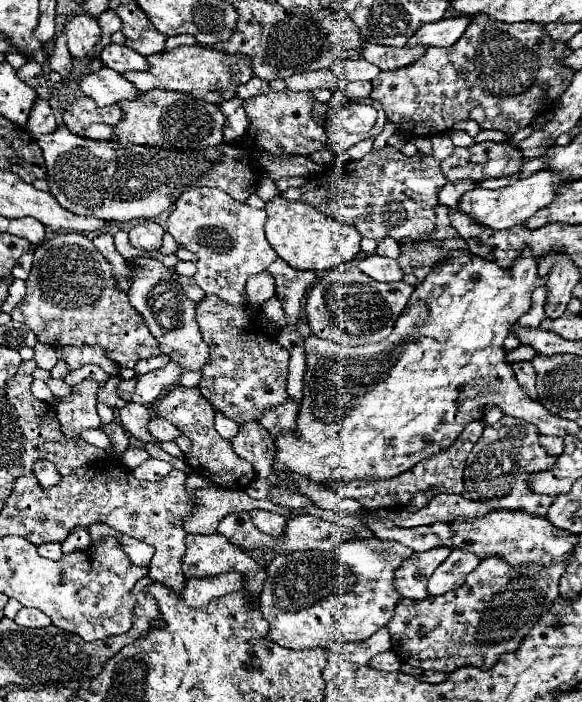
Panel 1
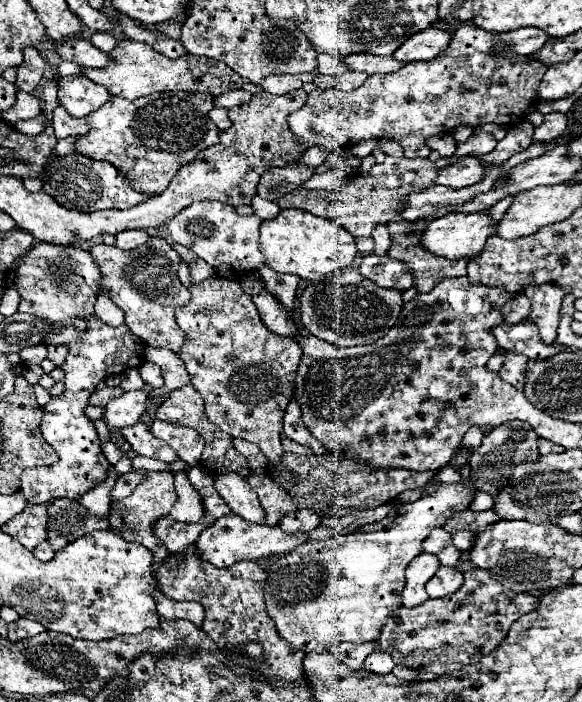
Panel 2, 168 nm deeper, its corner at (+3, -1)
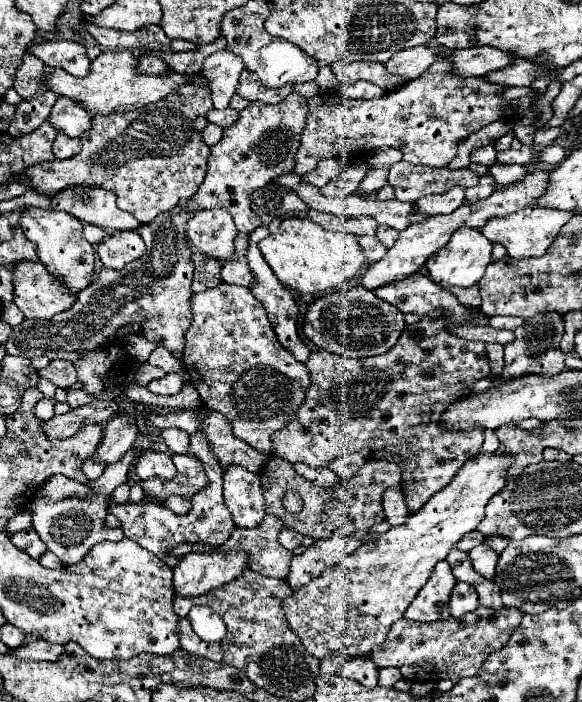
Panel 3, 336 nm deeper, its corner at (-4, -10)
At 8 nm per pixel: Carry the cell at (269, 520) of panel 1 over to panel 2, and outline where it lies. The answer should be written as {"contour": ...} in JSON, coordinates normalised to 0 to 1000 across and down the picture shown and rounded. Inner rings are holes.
{"contour":[[[381,674],[368,679],[368,694],[402,734],[416,736],[426,745],[447,748],[454,742],[454,728],[447,722],[443,705],[423,679],[412,679],[405,674]]]}

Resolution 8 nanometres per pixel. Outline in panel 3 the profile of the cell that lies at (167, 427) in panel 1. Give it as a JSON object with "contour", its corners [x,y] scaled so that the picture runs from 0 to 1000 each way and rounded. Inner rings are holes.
{"contour":[[[290,610],[290,613],[280,613],[277,615],[280,621],[280,630],[287,632],[287,638],[297,644],[297,647],[321,647],[321,650],[335,650],[328,644],[328,635],[325,635],[325,618],[308,613],[308,610]]]}

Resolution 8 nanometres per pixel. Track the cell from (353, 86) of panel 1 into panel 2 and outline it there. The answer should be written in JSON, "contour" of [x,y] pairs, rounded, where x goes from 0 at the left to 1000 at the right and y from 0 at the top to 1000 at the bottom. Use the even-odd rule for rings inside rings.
{"contour":[[[595,101],[595,104],[588,104],[588,107],[581,110],[581,124],[584,124],[588,130],[608,130],[608,127],[622,124],[629,113],[632,113],[632,107],[625,107],[625,104],[619,104],[619,101]]]}

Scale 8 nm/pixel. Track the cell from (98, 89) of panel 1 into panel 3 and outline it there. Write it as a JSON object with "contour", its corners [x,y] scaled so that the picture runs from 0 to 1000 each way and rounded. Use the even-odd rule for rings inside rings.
{"contour":[[[105,137],[88,154],[84,171],[98,185],[129,197],[129,194],[139,194],[149,182],[156,182],[160,165],[146,154],[132,154],[125,145],[119,145],[115,137]]]}

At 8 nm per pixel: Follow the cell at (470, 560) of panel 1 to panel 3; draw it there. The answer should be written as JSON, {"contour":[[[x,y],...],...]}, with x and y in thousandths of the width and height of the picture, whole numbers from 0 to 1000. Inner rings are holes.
{"contour":[[[785,829],[778,843],[775,843],[775,855],[771,855],[771,869],[778,880],[792,880],[802,872],[813,872],[823,863],[823,852],[816,838],[809,838],[809,832],[799,829]]]}

